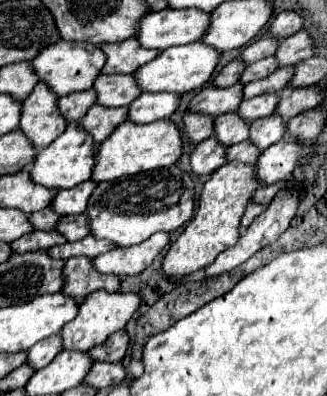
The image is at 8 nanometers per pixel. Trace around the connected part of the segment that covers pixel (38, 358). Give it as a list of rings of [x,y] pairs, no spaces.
[[[53,335],[45,341],[39,341],[37,345],[33,345],[29,349],[29,357],[27,357],[27,363],[35,369],[41,369],[45,365],[49,365],[57,353],[61,353],[63,347],[61,347],[61,335]]]

